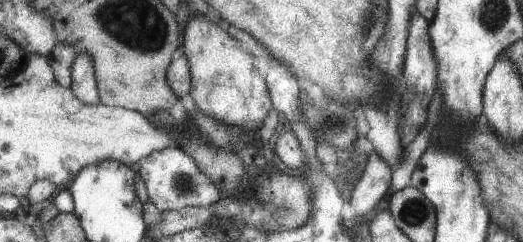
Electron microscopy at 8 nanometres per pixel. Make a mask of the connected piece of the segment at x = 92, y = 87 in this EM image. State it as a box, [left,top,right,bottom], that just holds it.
[69,52,100,105]

